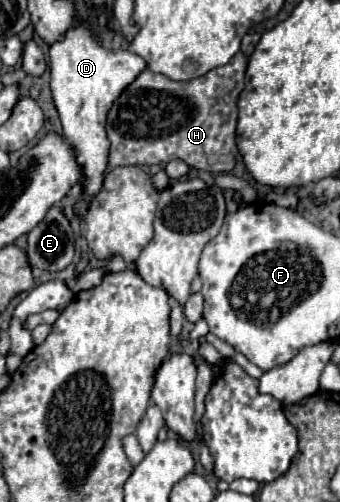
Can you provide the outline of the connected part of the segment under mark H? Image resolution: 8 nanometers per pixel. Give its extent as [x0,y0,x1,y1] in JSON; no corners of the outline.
[106,52,248,174]

